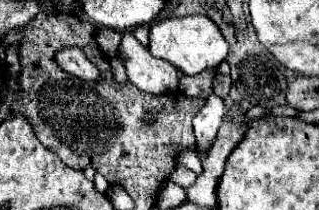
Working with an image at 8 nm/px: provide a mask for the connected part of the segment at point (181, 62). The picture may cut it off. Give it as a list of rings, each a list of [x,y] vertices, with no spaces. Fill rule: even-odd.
[[[185,16],[185,18],[167,18],[157,22],[149,32],[149,52],[155,58],[173,64],[179,72],[195,76],[209,68],[217,68],[225,60],[229,44],[225,42],[219,28],[207,16]]]

